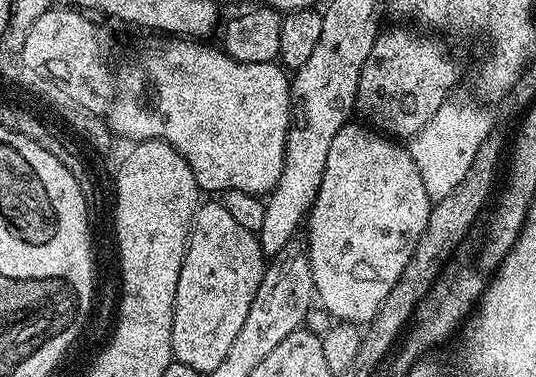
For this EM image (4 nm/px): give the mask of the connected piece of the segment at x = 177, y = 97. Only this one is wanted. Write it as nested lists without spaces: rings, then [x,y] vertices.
[[[176,36],[168,37],[163,43],[149,47],[142,54],[137,54],[129,62],[129,74],[120,75],[119,86],[113,105],[107,111],[107,121],[113,134],[118,139],[130,138],[130,143],[136,144],[146,142],[147,140],[159,140],[171,144],[187,160],[191,172],[195,176],[198,187],[202,191],[217,190],[224,192],[226,190],[238,190],[258,196],[268,195],[273,190],[279,180],[279,176],[285,167],[285,141],[289,131],[289,87],[291,78],[288,73],[277,62],[268,62],[267,64],[243,64],[231,56],[224,54],[224,51],[211,47],[211,44],[204,44],[199,40],[190,40],[188,38],[178,38]]]

